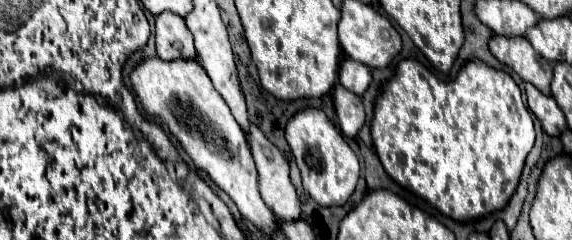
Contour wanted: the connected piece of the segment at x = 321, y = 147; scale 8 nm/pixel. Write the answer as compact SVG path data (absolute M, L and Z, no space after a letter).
M306 108L294 114L286 126L286 140L292 148L296 164L302 172L304 190L320 204L320 206L342 206L352 196L358 176L360 162L352 148L346 144L342 134L334 128L334 124L326 118L326 114L318 108Z

